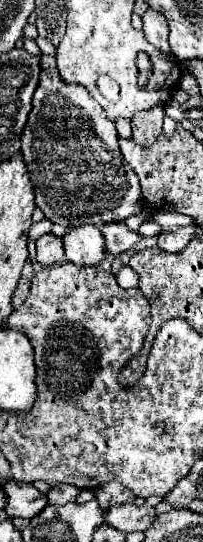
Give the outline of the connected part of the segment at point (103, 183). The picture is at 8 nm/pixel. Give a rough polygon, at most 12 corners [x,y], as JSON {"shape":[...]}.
{"shape":[[42,55],[22,133],[36,205],[64,227],[142,209],[114,123]]}

